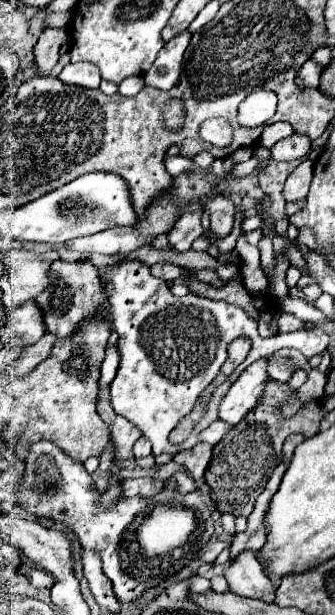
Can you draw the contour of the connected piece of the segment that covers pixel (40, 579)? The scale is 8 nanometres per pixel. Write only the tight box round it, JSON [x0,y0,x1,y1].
[19,565,53,587]

